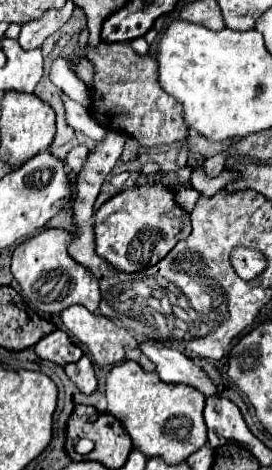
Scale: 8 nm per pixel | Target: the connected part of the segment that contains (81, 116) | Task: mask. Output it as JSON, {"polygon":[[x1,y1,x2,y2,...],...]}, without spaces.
{"polygon":[[65,93,61,95,61,101,65,107,65,119,67,119,69,127,73,127,75,131,83,131,89,139,95,139,95,141,101,141,105,137,107,129,101,127,99,123,95,123,93,117,89,115,89,111,81,103,69,99]]}

